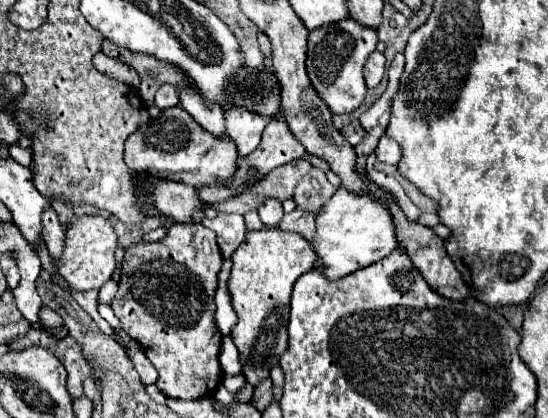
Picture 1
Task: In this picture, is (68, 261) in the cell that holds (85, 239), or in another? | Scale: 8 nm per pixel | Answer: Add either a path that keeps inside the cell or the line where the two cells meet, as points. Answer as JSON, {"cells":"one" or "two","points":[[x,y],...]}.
{"cells":"one","points":[[74,248]]}

